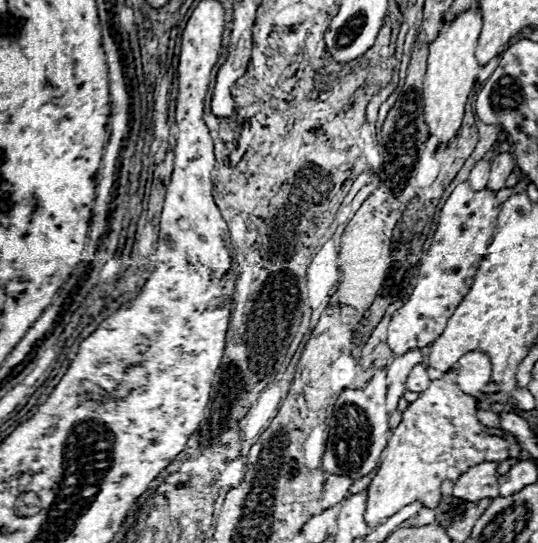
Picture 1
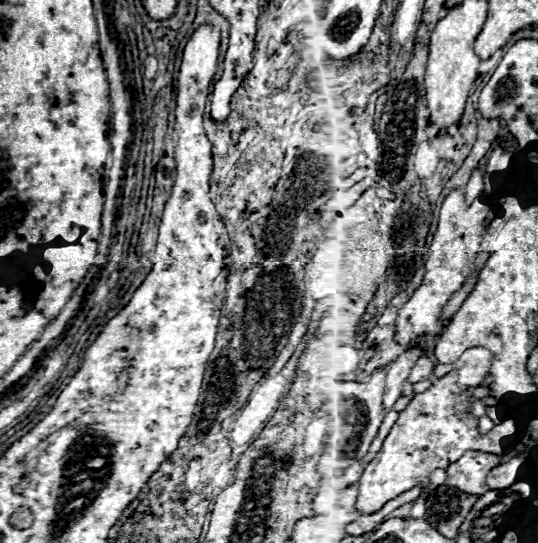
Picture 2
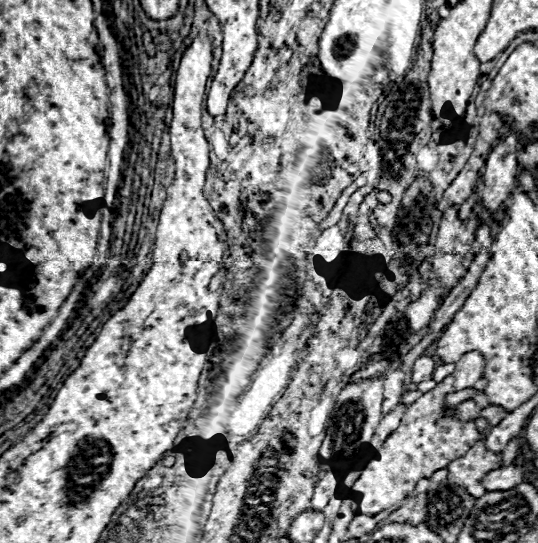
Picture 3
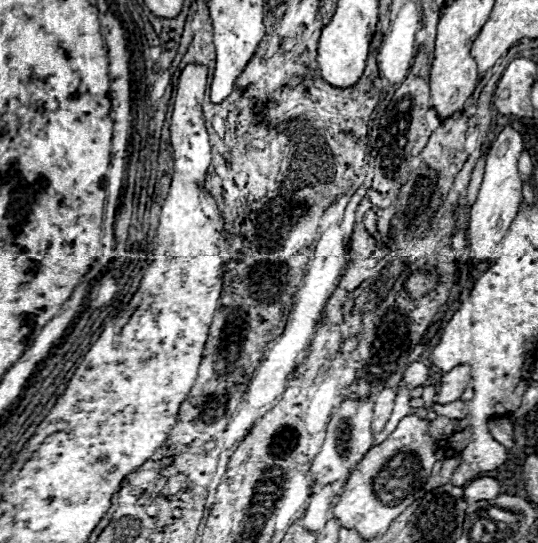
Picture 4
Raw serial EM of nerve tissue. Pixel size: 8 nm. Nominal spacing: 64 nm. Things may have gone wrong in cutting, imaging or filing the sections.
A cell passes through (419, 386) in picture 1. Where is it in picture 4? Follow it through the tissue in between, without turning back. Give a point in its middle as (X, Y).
(416, 374)

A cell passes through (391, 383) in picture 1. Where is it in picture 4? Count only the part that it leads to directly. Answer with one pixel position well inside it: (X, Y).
(384, 406)

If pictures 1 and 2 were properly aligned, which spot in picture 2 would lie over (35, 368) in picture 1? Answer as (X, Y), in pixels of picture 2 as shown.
(42, 376)

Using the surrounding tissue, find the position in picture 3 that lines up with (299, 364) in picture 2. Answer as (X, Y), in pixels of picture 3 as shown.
(301, 353)

